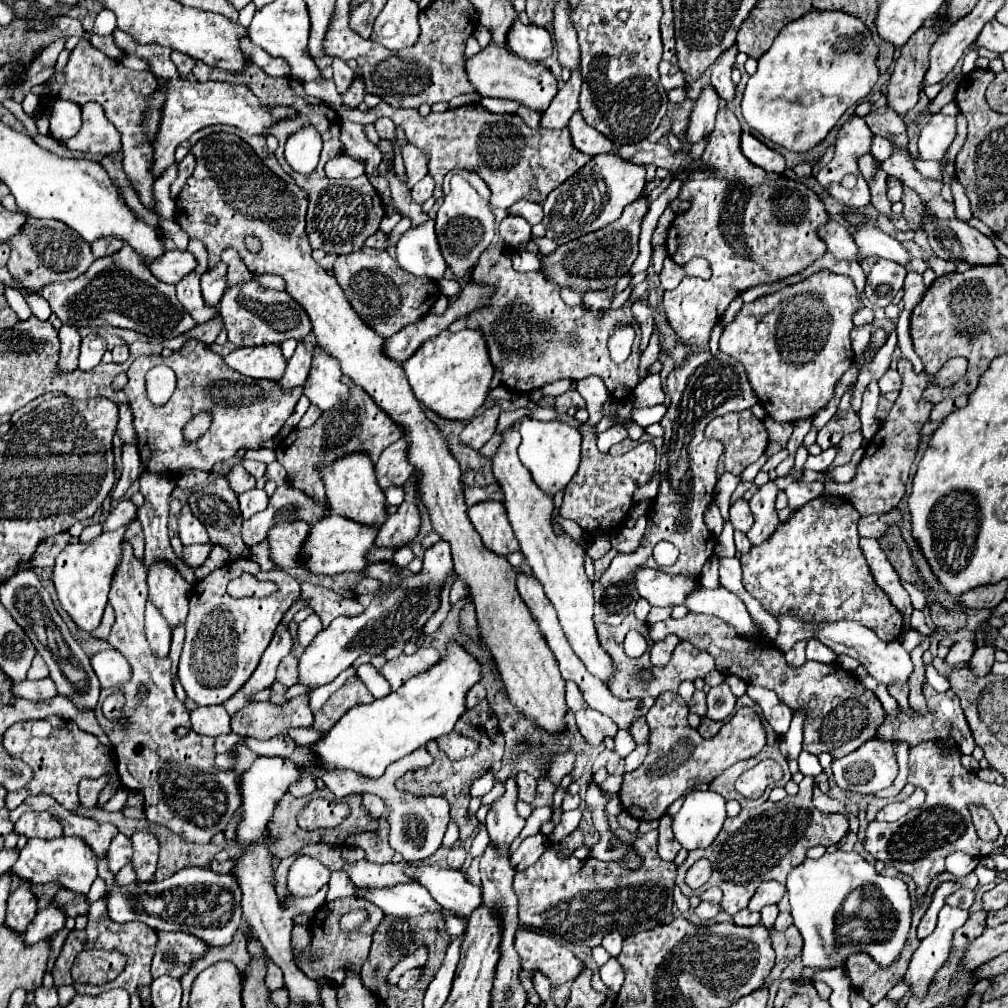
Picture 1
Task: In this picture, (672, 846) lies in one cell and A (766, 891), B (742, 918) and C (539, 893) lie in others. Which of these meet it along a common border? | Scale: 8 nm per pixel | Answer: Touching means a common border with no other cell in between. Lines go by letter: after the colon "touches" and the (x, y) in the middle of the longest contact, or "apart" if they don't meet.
A: apart
B: apart
C: touches (657, 850)

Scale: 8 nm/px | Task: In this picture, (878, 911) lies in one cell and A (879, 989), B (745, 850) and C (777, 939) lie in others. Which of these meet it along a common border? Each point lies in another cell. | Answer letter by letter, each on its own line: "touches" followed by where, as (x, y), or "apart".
A: touches (907, 934)
B: touches (793, 868)
C: touches (801, 935)

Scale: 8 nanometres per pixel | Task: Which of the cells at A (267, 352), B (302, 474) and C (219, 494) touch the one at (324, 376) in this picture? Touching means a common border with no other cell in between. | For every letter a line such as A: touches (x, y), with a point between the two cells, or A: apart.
A: apart
B: touches (346, 401)
C: apart

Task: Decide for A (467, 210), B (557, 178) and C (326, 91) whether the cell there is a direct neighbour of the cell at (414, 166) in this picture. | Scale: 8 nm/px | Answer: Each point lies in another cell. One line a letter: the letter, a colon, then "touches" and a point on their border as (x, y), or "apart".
A: apart
B: touches (423, 151)
C: apart

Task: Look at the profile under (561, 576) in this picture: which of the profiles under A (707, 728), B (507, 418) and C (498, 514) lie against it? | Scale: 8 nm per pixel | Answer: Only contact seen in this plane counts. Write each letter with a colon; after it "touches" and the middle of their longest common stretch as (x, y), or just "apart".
A: apart
B: touches (506, 428)
C: touches (510, 525)

